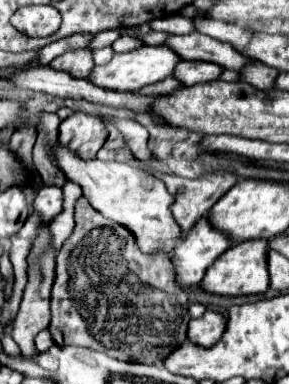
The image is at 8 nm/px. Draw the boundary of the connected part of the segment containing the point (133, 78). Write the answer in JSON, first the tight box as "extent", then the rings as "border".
{"extent":[89,45,183,91],"border":[[[145,45],[141,49],[129,51],[129,53],[117,53],[109,65],[103,67],[93,67],[93,73],[89,75],[95,85],[103,85],[107,89],[117,89],[117,91],[139,91],[147,85],[159,83],[167,77],[173,75],[173,69],[177,67],[177,61],[183,61],[181,55],[177,55],[173,49],[167,45]]]}

